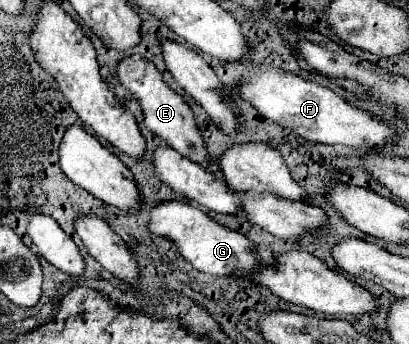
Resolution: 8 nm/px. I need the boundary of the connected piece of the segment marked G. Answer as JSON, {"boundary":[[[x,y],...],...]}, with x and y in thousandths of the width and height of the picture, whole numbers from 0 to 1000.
{"boundary":[[[401,581],[401,587],[381,587],[367,599],[362,634],[367,634],[367,645],[362,645],[367,674],[421,698],[435,715],[440,738],[484,791],[518,797],[518,802],[553,802],[553,797],[572,791],[577,779],[616,785],[621,773],[636,767],[636,756],[621,744],[621,709],[606,692],[597,692],[592,680],[582,680],[572,669],[538,657],[533,645],[523,645],[504,616],[494,616],[479,599],[465,599],[440,581]]]}

